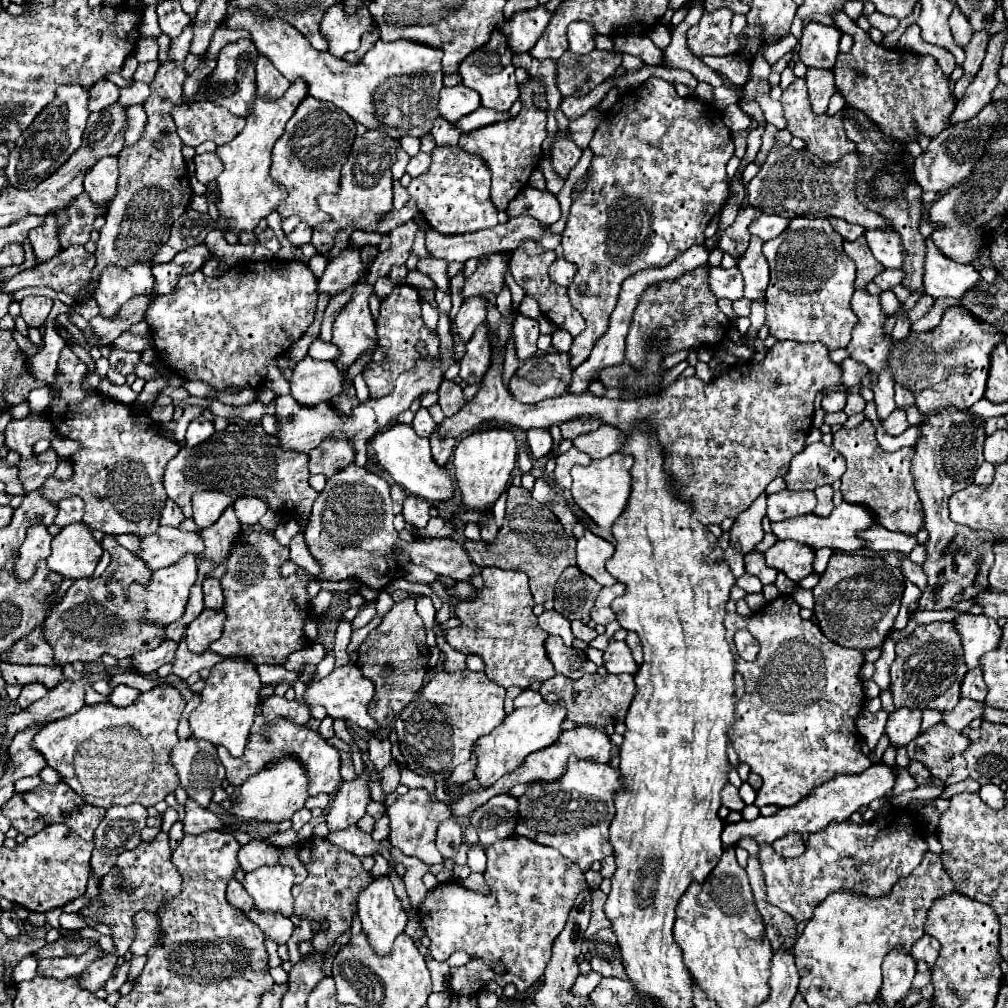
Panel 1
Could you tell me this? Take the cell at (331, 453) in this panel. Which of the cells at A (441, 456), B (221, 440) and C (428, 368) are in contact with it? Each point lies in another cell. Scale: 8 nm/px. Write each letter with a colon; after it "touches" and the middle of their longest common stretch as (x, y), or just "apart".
A: apart
B: touches (308, 464)
C: touches (337, 441)

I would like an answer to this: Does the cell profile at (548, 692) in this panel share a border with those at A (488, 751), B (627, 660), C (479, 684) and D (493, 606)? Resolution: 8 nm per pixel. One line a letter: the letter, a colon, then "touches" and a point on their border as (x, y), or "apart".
A: touches (559, 703)
B: touches (621, 673)
C: apart
D: touches (548, 678)

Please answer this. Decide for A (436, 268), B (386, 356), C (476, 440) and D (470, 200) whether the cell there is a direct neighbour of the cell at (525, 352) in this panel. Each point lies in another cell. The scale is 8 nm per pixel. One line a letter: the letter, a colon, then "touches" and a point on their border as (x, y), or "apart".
A: apart
B: apart
C: apart
D: apart

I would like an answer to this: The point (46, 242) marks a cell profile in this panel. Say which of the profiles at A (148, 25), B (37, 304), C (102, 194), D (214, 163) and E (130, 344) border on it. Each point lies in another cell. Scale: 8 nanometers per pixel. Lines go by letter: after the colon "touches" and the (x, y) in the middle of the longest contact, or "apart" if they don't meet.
A: apart
B: apart
C: apart
D: apart
E: apart

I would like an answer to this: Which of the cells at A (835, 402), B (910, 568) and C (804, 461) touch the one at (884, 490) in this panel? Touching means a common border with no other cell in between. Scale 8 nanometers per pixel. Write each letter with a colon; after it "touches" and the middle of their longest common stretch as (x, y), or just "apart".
A: apart
B: apart
C: touches (842, 457)

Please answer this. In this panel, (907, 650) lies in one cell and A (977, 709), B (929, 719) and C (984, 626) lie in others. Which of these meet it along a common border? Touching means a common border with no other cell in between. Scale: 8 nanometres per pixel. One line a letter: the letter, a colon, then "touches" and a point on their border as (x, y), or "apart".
A: touches (954, 706)
B: touches (933, 708)
C: touches (960, 644)

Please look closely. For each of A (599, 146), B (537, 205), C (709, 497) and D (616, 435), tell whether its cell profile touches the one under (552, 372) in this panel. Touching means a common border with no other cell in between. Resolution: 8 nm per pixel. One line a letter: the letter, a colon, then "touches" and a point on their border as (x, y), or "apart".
A: touches (570, 361)
B: apart
C: touches (534, 403)
D: apart

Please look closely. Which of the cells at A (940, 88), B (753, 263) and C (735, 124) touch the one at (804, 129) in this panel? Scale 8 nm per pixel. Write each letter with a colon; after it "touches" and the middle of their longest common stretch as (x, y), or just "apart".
A: touches (865, 114)
B: apart
C: apart

